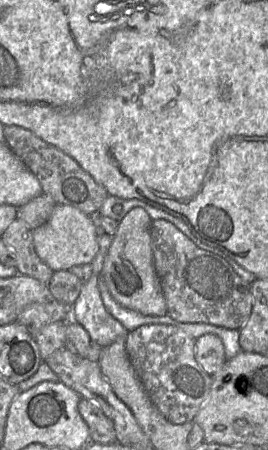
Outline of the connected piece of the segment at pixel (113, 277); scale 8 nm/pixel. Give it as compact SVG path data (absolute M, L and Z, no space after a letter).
M141 207L132 208L118 223L101 273L110 294L121 306L143 315L164 316L167 305L161 282L153 263L150 225L151 218Z

